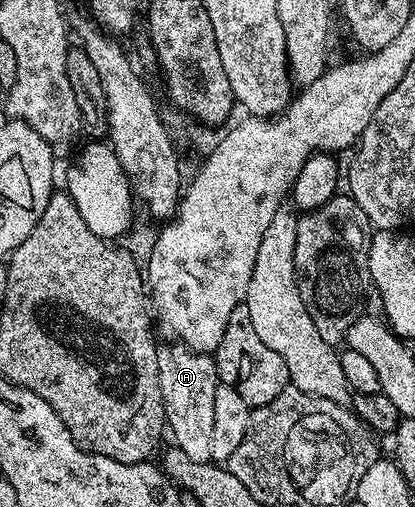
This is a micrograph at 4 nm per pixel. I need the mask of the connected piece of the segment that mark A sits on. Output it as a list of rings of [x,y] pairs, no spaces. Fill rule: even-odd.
[[[162,343],[158,347],[158,370],[166,428],[169,436],[174,436],[174,441],[178,444],[175,445],[177,452],[196,463],[210,461],[216,387],[220,384],[213,356],[198,353],[181,343]]]

